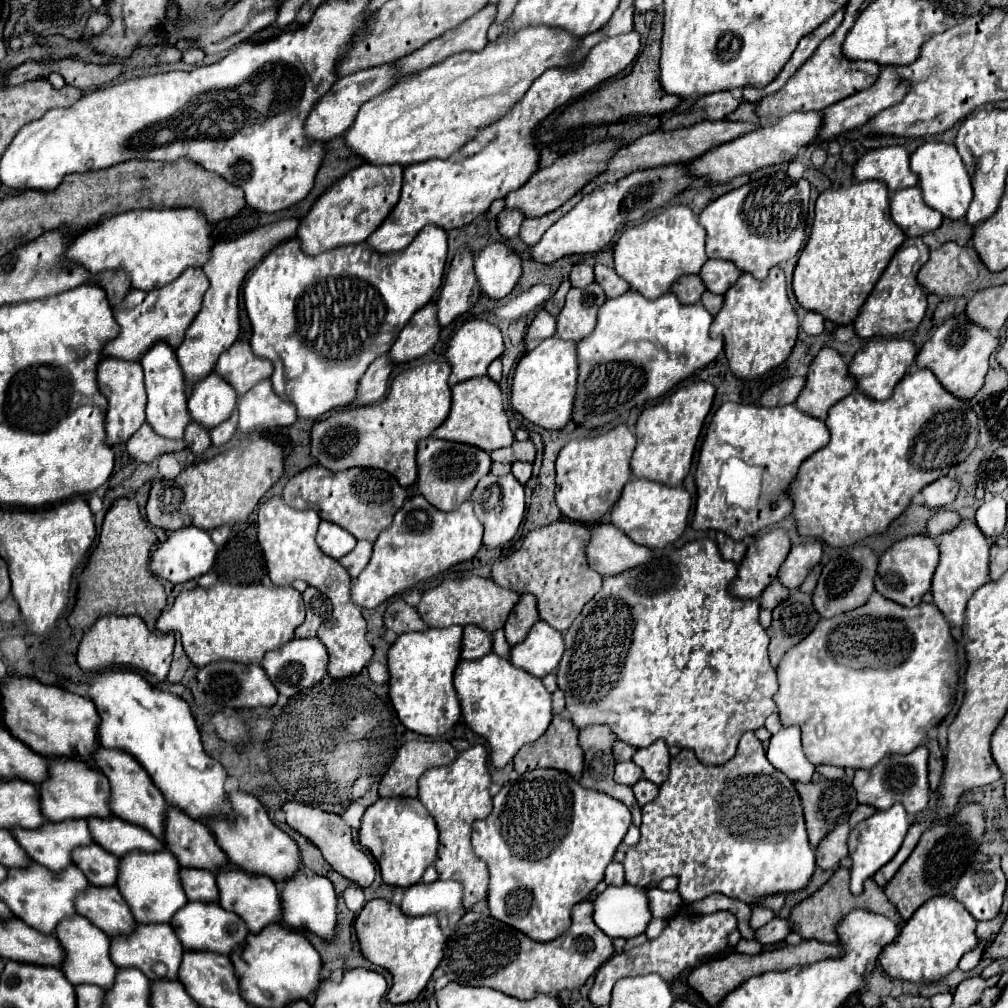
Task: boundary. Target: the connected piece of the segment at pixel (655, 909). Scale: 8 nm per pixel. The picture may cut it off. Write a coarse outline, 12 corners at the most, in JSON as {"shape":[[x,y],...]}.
{"shape":[[646,888],[652,916],[673,915],[683,903],[677,891]]}

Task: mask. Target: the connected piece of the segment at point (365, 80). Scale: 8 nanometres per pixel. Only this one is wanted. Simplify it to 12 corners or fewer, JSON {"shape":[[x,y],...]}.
{"shape":[[388,64],[338,78],[304,122],[306,138],[328,142],[360,104],[398,82]]}

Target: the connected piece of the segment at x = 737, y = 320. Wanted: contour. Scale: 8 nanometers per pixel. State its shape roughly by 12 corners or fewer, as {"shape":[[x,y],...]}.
{"shape":[[784,270],[742,272],[712,336],[732,372],[758,378],[790,356],[798,316]]}

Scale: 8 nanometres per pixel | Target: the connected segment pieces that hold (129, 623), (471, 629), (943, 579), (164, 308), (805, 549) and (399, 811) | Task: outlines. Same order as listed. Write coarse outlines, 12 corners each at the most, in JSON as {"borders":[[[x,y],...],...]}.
{"borders":[[[102,616],[78,648],[84,672],[130,668],[166,680],[174,634]],[[464,626],[462,658],[478,660],[492,652],[492,634]],[[968,518],[940,534],[934,604],[964,628],[990,580],[990,546]],[[186,268],[112,308],[120,332],[104,358],[138,362],[154,344],[182,344],[208,278]],[[818,540],[792,546],[778,580],[798,588],[822,558]],[[380,798],[358,840],[386,884],[414,886],[440,834],[418,798]]]}

